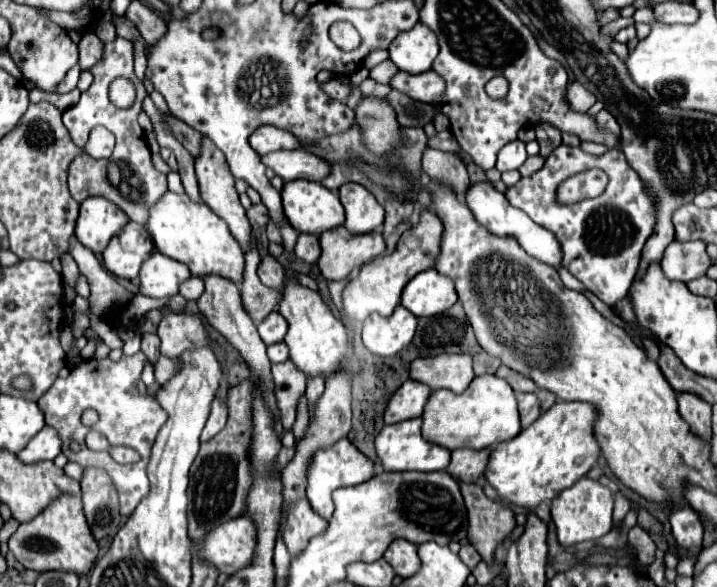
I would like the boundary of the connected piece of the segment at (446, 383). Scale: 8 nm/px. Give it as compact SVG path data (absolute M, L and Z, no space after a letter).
M440 354L434 358L416 358L410 364L410 378L428 384L432 390L448 388L462 394L474 378L472 356Z

